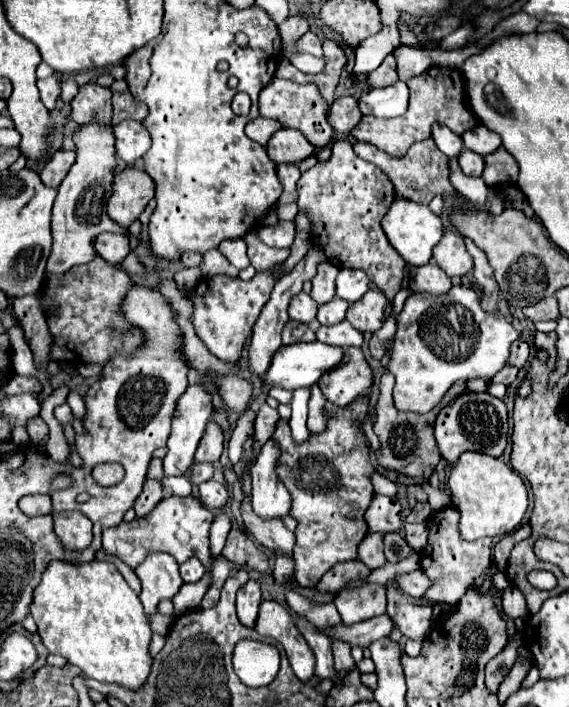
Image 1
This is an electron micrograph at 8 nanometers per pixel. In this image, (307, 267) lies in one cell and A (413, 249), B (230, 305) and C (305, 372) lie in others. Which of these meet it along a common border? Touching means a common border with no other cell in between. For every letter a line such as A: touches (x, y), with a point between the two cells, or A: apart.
A: apart
B: touches (263, 307)
C: touches (271, 359)

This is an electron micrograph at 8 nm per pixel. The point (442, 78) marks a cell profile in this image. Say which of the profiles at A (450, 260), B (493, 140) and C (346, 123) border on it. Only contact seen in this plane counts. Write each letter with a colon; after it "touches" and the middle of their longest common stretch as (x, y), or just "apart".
A: apart
B: touches (469, 129)
C: touches (354, 126)

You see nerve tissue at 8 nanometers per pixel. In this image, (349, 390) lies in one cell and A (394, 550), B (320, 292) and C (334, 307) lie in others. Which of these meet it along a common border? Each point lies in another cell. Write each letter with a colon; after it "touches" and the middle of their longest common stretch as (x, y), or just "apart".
A: apart
B: apart
C: apart

